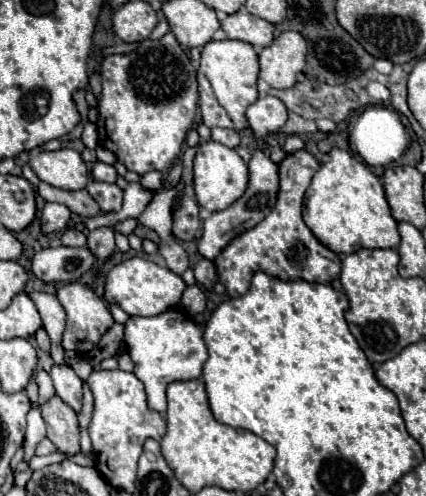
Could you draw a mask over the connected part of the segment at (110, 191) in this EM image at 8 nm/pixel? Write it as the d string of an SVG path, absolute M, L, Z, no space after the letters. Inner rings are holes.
M89 181L87 187L89 195L97 201L99 209L109 213L109 211L119 211L121 203L123 203L123 191L113 183L97 183L97 181Z

